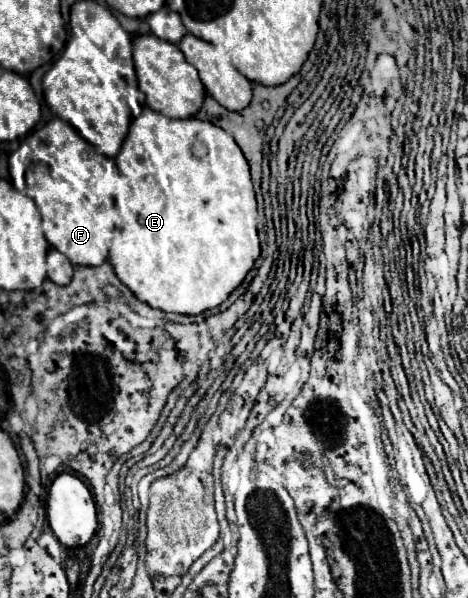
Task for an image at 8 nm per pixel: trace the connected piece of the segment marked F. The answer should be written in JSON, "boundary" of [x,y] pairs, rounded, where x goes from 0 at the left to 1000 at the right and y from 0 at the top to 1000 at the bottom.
{"boundary":[[[115,197],[94,214],[64,221],[51,237],[64,244],[68,258],[64,278],[56,281],[56,291],[47,291],[47,321],[81,344],[98,401],[120,418],[141,425],[162,445],[222,441],[248,375],[248,271],[222,258],[209,258],[145,204],[128,197]]]}

